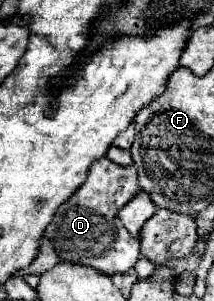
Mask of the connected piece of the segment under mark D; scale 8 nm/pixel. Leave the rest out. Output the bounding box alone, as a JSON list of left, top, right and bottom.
[45,156,141,274]

